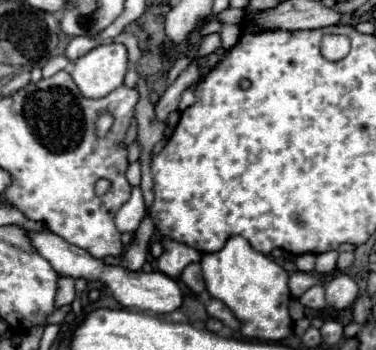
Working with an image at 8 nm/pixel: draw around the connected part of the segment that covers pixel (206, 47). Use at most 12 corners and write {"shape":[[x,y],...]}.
{"shape":[[219,34],[201,40],[197,56],[207,56],[221,46]]}

